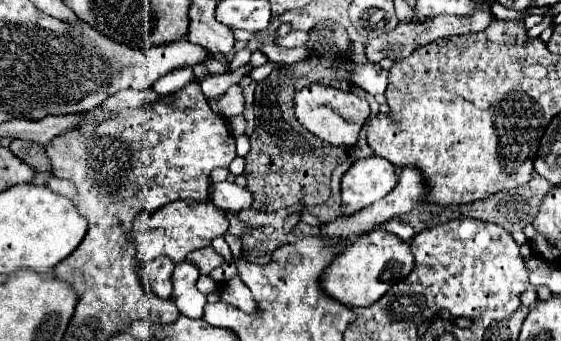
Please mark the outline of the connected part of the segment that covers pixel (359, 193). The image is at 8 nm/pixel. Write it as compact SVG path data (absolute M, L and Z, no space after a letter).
M382 157L358 159L342 177L342 215L352 215L386 197L398 183L396 167Z

